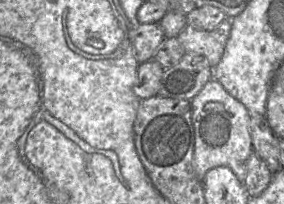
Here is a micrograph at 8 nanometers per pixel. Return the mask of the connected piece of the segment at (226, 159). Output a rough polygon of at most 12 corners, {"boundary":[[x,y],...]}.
{"boundary":[[214,78],[190,103],[192,165],[244,183],[250,114]]}

